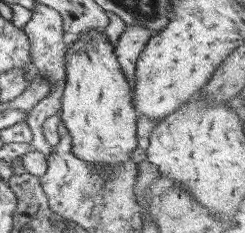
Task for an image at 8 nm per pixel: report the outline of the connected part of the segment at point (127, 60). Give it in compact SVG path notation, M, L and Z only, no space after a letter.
M126 26L114 48L120 67L133 87L137 60L152 35L152 32L143 26Z

